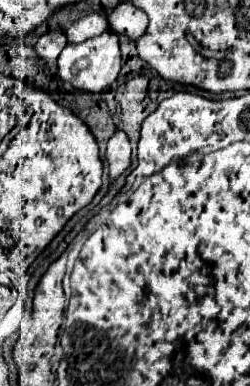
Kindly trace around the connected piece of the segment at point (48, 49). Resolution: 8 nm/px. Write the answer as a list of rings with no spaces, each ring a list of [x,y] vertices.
[[[53,30],[53,32],[47,32],[43,34],[37,44],[35,44],[35,50],[37,54],[47,62],[47,64],[53,64],[59,56],[59,52],[65,48],[67,44],[67,38],[63,34],[63,30]]]

